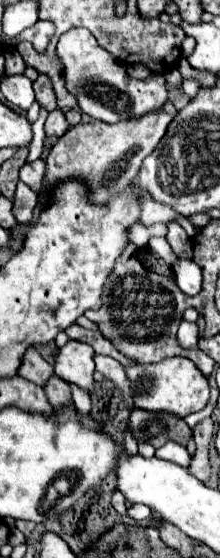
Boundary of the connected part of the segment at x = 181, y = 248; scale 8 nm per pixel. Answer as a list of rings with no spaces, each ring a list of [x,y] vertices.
[[[168,223],[168,235],[166,235],[168,243],[172,245],[174,253],[178,257],[186,257],[192,259],[192,241],[186,235],[186,231],[178,225],[178,223]]]

